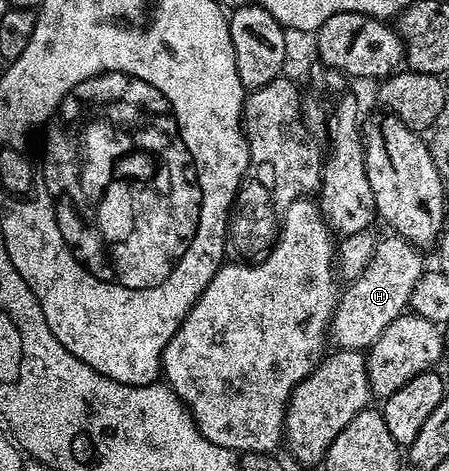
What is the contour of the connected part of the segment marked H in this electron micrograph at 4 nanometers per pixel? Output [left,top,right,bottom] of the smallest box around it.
[330,233,426,351]

